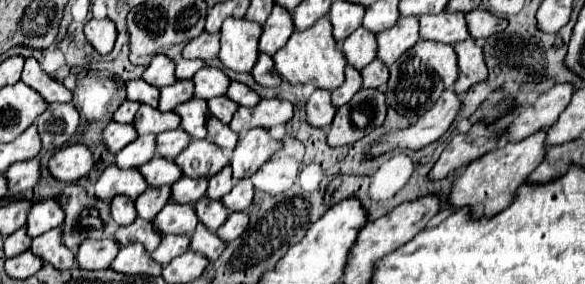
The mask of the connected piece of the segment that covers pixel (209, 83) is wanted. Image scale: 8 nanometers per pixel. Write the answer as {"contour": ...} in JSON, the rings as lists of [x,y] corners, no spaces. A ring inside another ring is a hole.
{"contour":[[[203,67],[195,73],[195,97],[199,99],[213,99],[225,95],[231,85],[231,79],[217,67]]]}

